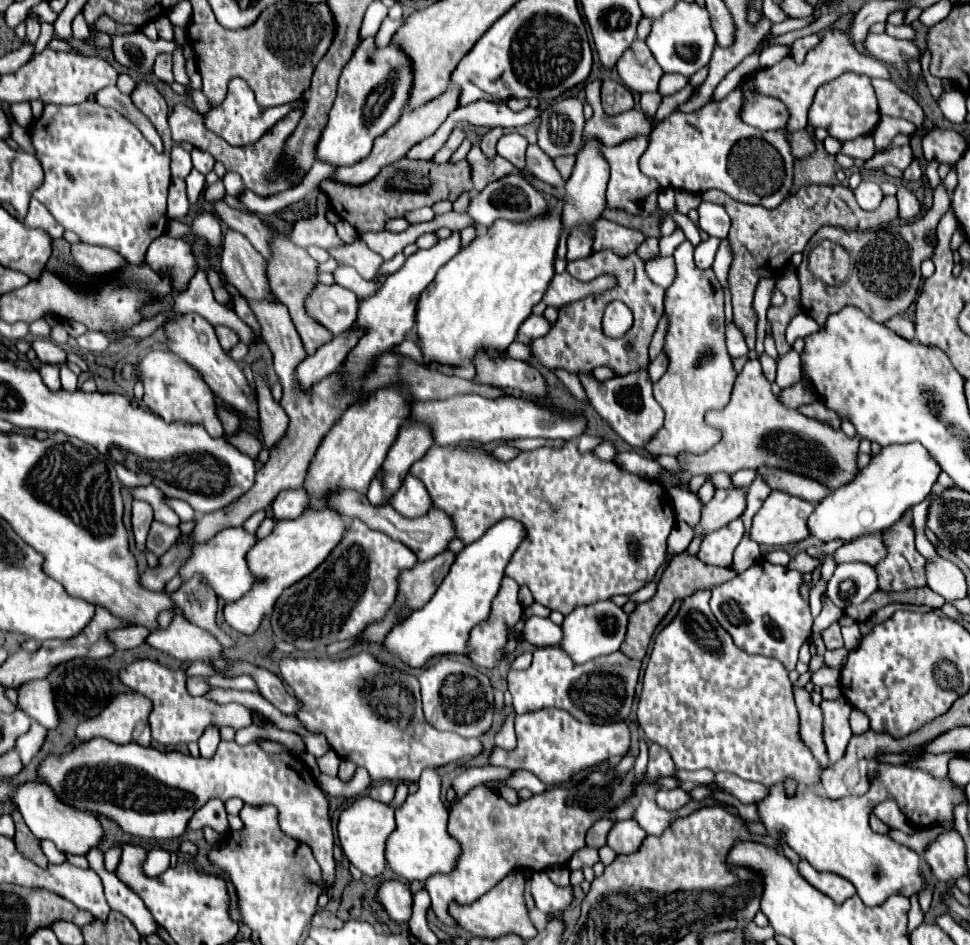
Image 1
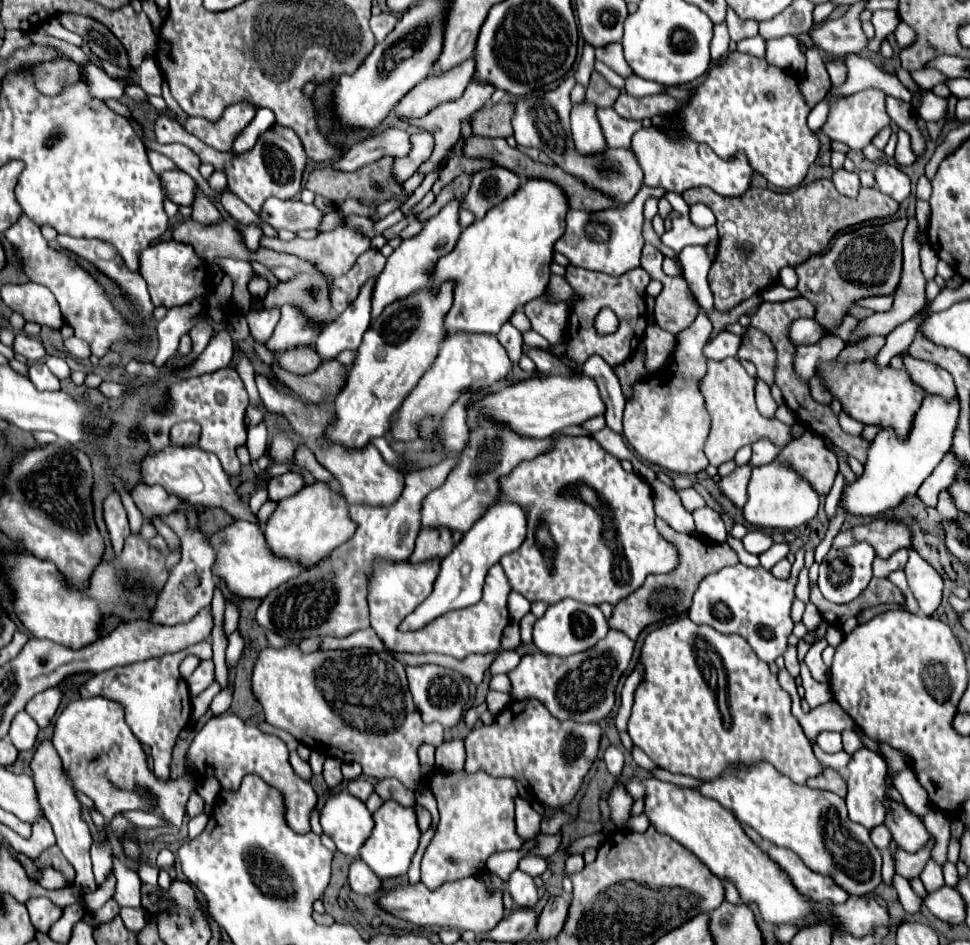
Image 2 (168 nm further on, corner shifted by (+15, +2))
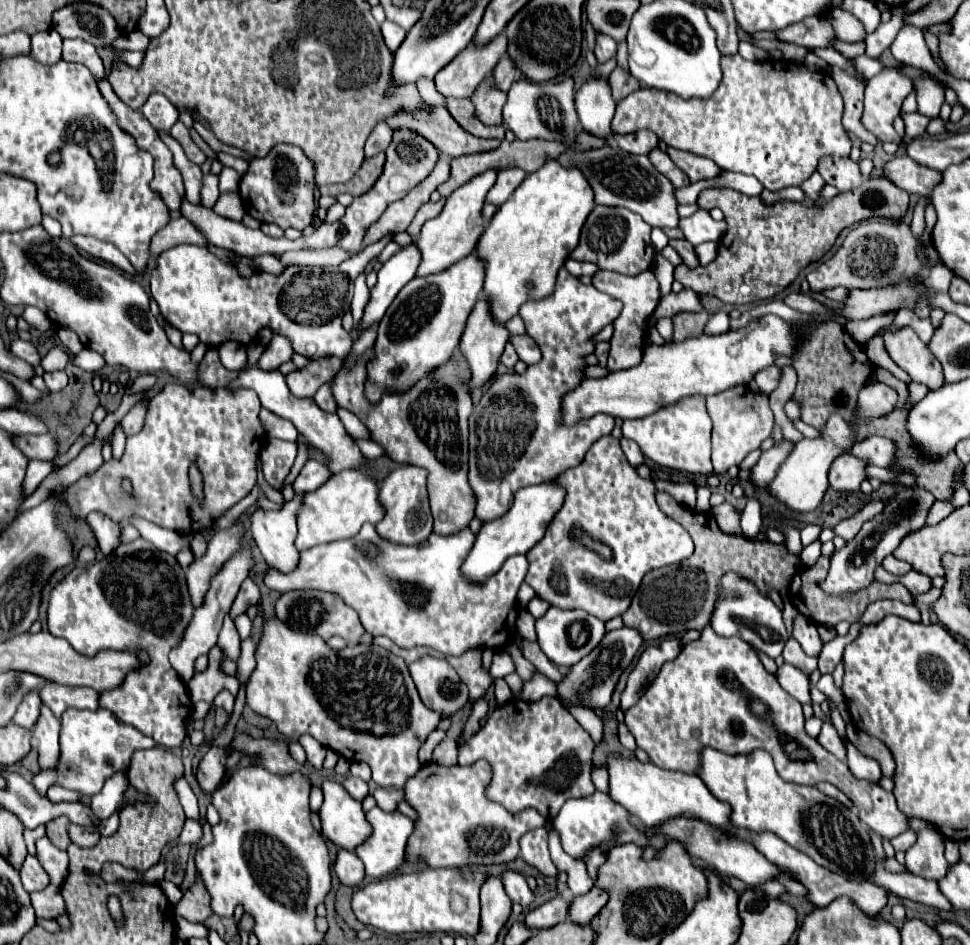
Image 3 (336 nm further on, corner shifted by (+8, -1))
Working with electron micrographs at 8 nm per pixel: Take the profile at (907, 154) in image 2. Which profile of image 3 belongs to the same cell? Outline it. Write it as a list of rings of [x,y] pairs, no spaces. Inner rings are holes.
[[[908,113],[908,115],[904,115],[906,135],[924,135],[928,121],[930,119],[924,117],[924,115],[920,115],[920,113]]]

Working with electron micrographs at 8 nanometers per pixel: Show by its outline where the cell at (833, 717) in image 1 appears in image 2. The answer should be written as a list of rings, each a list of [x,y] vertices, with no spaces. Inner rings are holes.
[[[823,731],[817,736],[817,744],[829,752],[829,754],[835,754],[841,750],[841,734],[833,731]]]

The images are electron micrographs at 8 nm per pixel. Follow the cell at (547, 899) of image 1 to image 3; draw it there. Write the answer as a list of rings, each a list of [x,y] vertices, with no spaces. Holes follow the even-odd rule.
[[[504,871],[502,873],[502,883],[504,889],[508,891],[508,897],[514,903],[520,903],[522,907],[528,907],[534,901],[534,891],[528,887],[526,877],[516,871]]]

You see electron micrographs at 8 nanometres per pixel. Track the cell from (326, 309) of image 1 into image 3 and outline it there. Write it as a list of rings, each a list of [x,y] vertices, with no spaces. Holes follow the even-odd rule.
[[[276,335],[270,341],[270,345],[264,349],[264,353],[262,353],[260,361],[258,361],[258,367],[260,369],[268,369],[268,371],[270,369],[278,369],[282,363],[290,361],[292,355],[294,355],[292,343],[288,343],[288,339],[284,339],[284,337]]]

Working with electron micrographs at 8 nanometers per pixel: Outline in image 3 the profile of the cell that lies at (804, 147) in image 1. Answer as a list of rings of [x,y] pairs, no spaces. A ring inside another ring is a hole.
[[[722,55],[722,73],[724,73],[724,77],[720,81],[720,87],[712,93],[710,99],[680,99],[678,95],[672,95],[668,91],[656,91],[656,89],[638,89],[638,91],[634,91],[632,95],[628,95],[626,99],[622,99],[616,105],[616,115],[614,115],[614,121],[612,121],[612,133],[622,133],[624,135],[624,133],[632,133],[632,131],[638,131],[638,129],[650,129],[666,145],[672,145],[676,149],[684,149],[684,151],[692,151],[696,155],[708,157],[720,169],[754,175],[756,179],[760,179],[760,183],[768,191],[780,191],[780,189],[786,189],[786,187],[798,187],[800,183],[804,183],[804,179],[808,179],[808,175],[814,173],[816,163],[820,163],[820,159],[824,155],[850,155],[852,143],[850,143],[850,137],[846,135],[846,131],[842,127],[842,121],[840,121],[842,111],[844,111],[844,103],[842,103],[840,91],[836,89],[836,83],[830,77],[830,73],[824,73],[824,71],[814,71],[812,73],[802,63],[792,63],[792,61],[772,61],[772,59],[768,59],[768,61],[746,61],[740,55]]]

